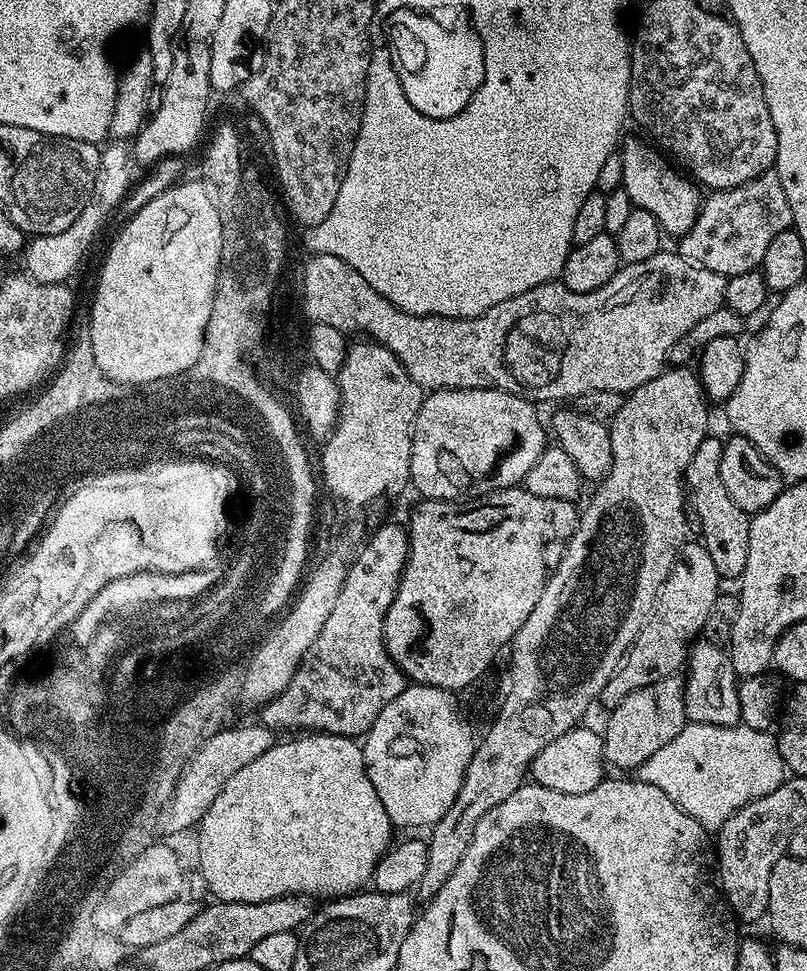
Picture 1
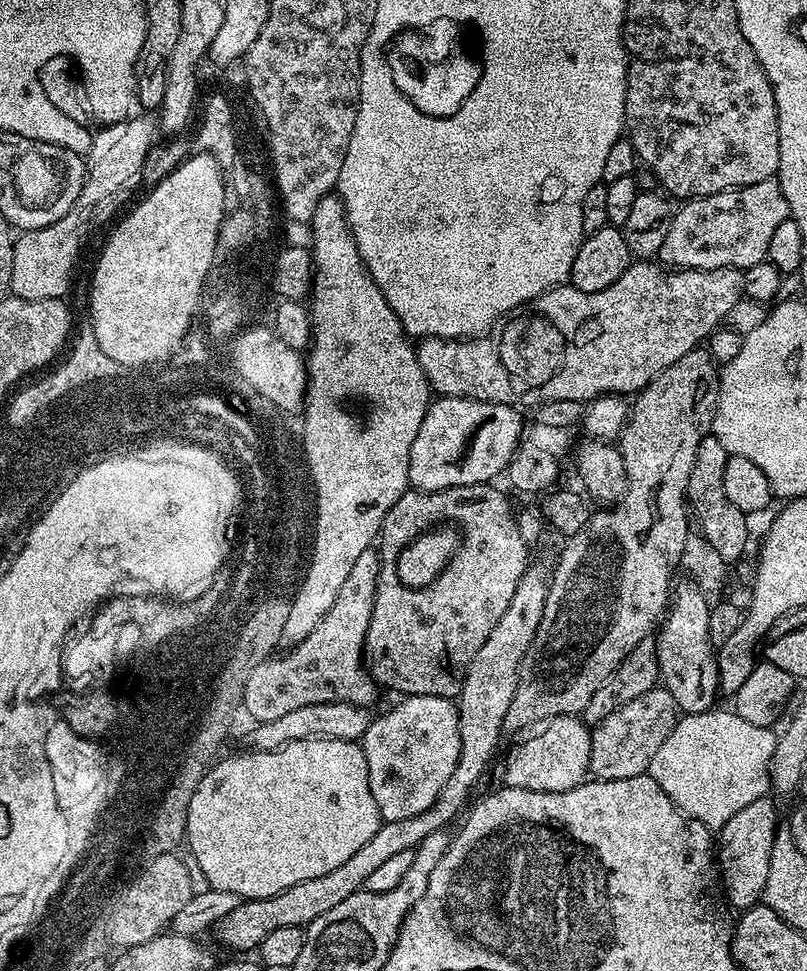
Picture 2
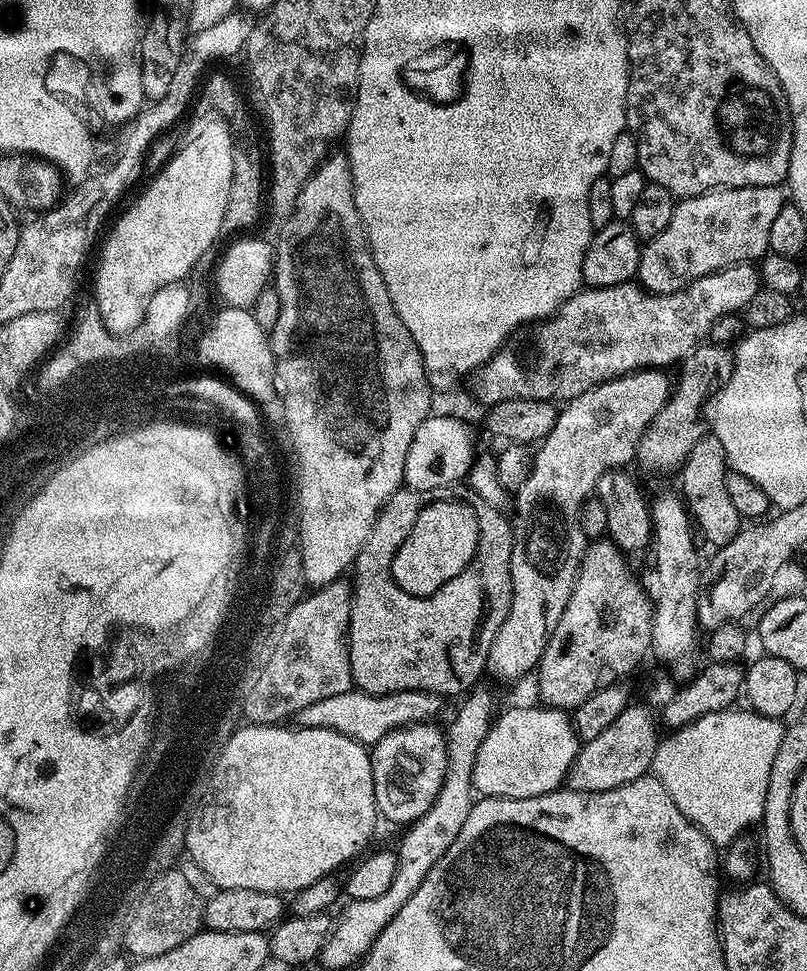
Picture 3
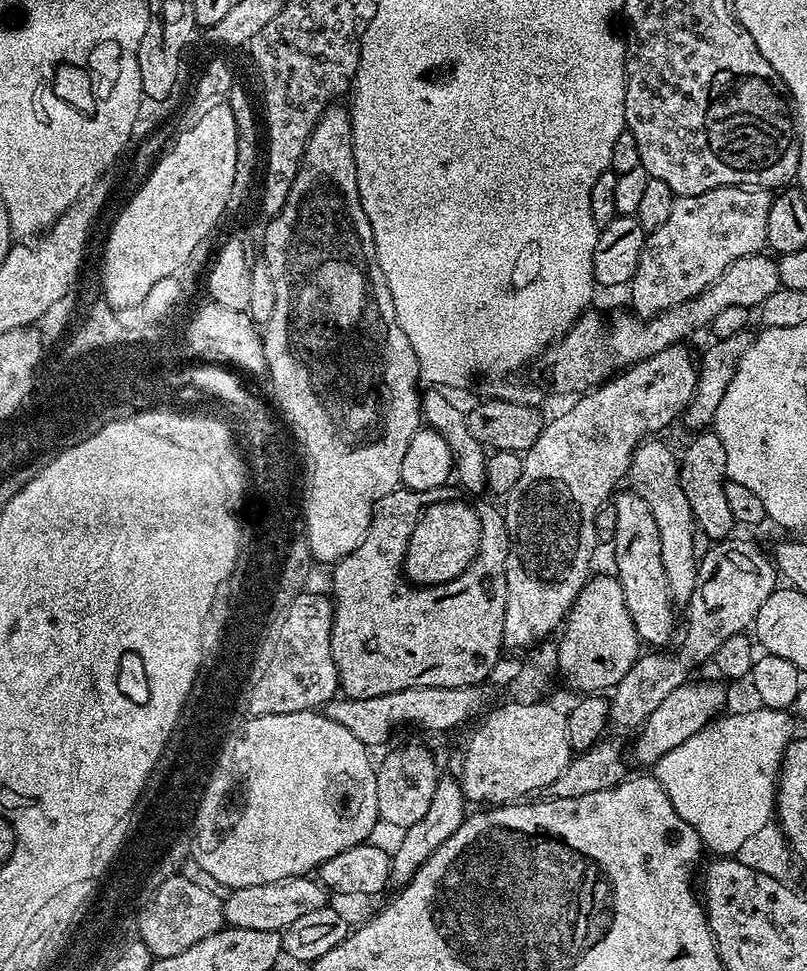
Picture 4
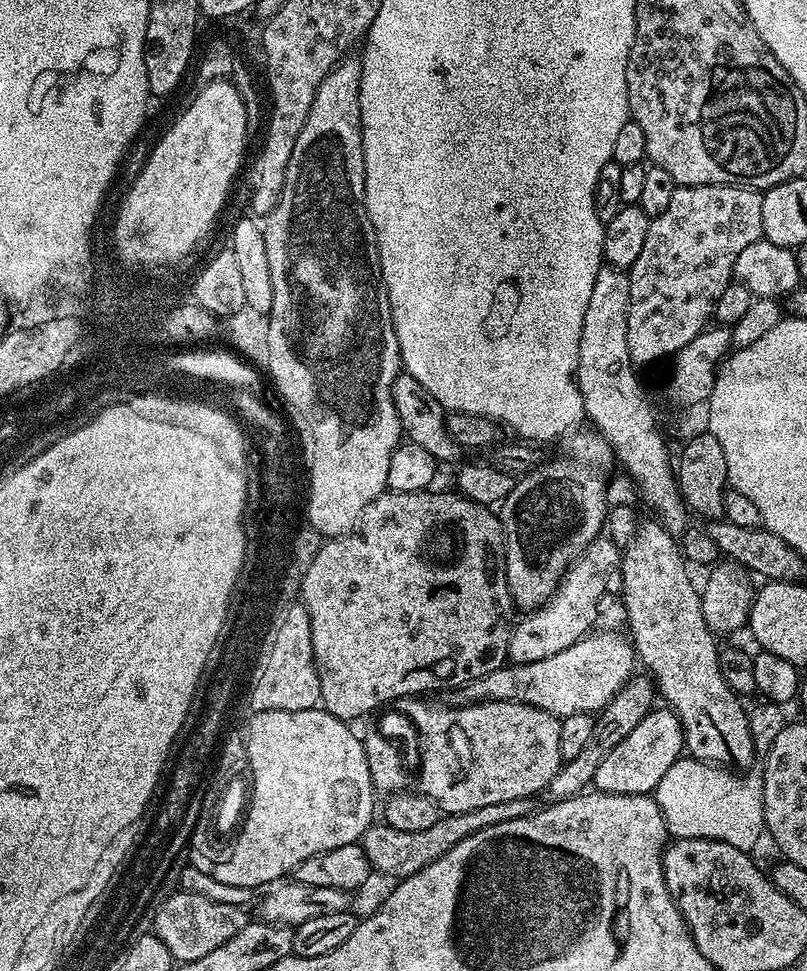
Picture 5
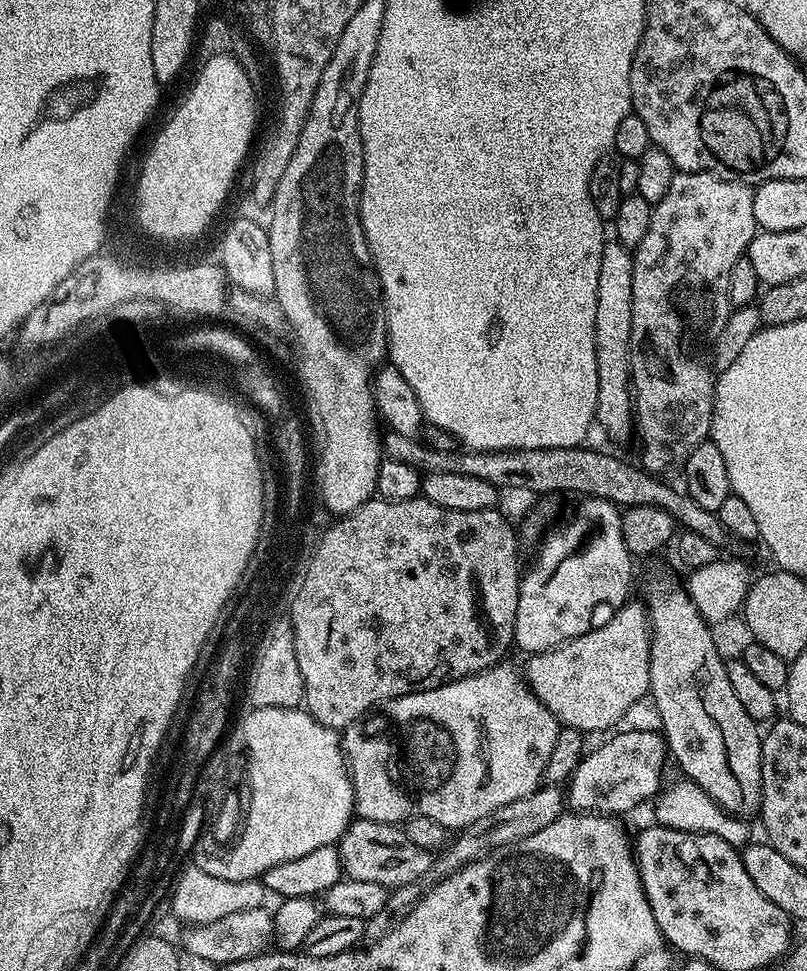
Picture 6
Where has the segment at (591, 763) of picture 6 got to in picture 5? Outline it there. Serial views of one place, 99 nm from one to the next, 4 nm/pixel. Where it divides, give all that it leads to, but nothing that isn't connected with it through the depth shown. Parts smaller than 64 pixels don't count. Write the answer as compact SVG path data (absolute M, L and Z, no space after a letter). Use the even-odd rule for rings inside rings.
M667 706L653 707L644 715L642 722L638 722L638 726L634 726L634 730L630 730L630 734L626 734L626 738L622 738L622 742L618 742L618 746L614 746L606 758L602 758L596 771L595 791L639 796L655 793L666 770L681 759L684 751L684 732L680 729L678 717Z

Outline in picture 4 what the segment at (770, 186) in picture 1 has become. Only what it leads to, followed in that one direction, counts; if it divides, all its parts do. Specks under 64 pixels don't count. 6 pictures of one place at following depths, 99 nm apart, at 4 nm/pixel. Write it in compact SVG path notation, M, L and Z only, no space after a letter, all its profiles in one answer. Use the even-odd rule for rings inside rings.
M751 186L715 188L693 196L677 196L666 222L662 222L658 230L645 235L642 254L638 258L638 270L630 285L631 311L641 318L647 318L676 308L705 292L738 258L764 252L768 243L766 222L770 218L772 197L771 191Z

